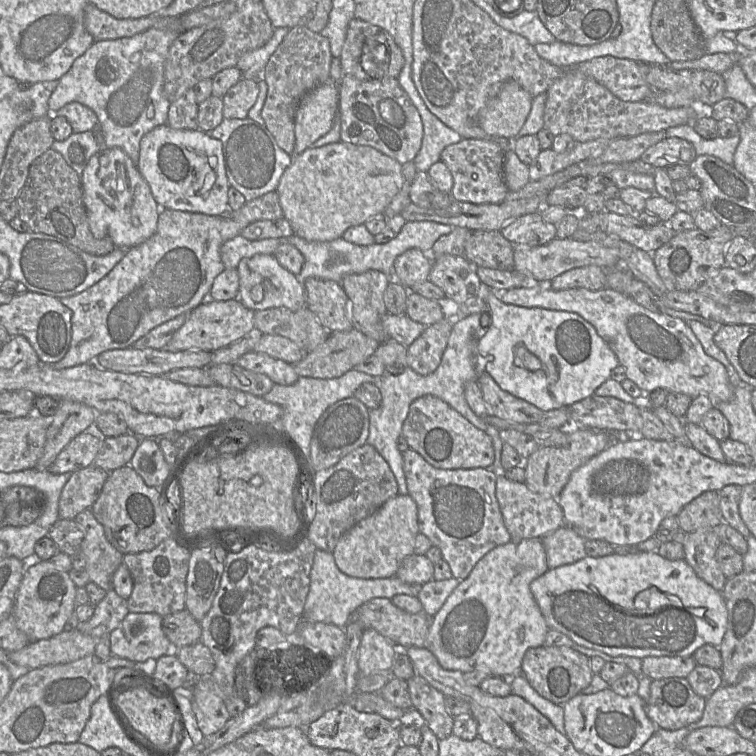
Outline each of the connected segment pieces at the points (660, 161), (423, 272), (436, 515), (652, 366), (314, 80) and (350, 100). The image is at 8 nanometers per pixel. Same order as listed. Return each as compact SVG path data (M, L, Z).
M672 137L649 147L641 155L640 160L655 168L666 168L674 164L690 165L696 157L696 150L689 141Z
M412 248L394 261L394 279L408 290L429 279L432 261L428 253Z
M410 448L402 457L408 494L418 508L419 530L440 548L454 578L465 579L486 553L511 541L496 498L497 475L491 468L440 469Z
M530 283L507 290L493 290L506 304L540 307L579 314L591 323L616 354L628 379L644 394L662 388L668 392L687 394L693 398L707 395L713 402L726 402L733 397L734 385L726 368L704 352L688 323L680 318L652 312L631 297L605 287L600 290L572 288L554 290L547 284Z
M296 25L289 30L265 66L263 76L268 89L261 116L279 147L290 155L294 155L297 108L310 91L330 80L332 58L330 42L325 36L304 25Z
M344 75L339 86L339 114L341 142L370 146L401 165L413 161L421 148L421 116L398 78L362 81L351 75Z

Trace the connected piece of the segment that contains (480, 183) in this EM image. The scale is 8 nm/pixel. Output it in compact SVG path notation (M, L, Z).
M462 139L443 150L440 161L452 174L450 195L453 200L473 204L500 204L505 200L508 189L504 181L504 152L497 141Z

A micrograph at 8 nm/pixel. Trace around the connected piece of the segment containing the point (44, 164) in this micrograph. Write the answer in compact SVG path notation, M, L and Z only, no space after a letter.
M51 148L30 165L28 177L16 201L18 217L29 226L31 232L54 236L95 256L107 255L115 249L111 240L93 236L83 204L80 177L63 156Z

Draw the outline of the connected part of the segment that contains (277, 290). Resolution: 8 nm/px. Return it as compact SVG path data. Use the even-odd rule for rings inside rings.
M257 254L240 260L237 266L239 274L238 300L253 311L270 308L285 307L296 311L306 306L306 293L304 286L300 284L294 274L282 267L273 254ZM260 285L264 292L261 302L252 299L252 289Z

